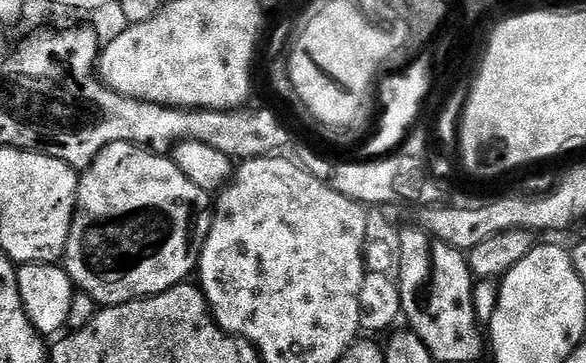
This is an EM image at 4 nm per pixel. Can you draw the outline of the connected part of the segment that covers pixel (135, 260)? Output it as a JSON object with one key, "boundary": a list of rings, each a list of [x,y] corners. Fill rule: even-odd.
{"boundary":[[[116,142],[108,144],[104,150],[90,163],[90,167],[81,173],[78,182],[78,207],[74,209],[74,221],[68,234],[64,267],[70,279],[74,282],[75,289],[88,293],[94,299],[95,305],[109,306],[111,304],[123,304],[129,300],[142,300],[146,296],[155,296],[172,286],[183,283],[186,276],[198,267],[198,258],[202,255],[202,243],[210,229],[212,219],[212,196],[204,191],[196,182],[183,181],[180,170],[174,164],[169,155],[159,154],[145,146],[137,144],[125,144]]]}

